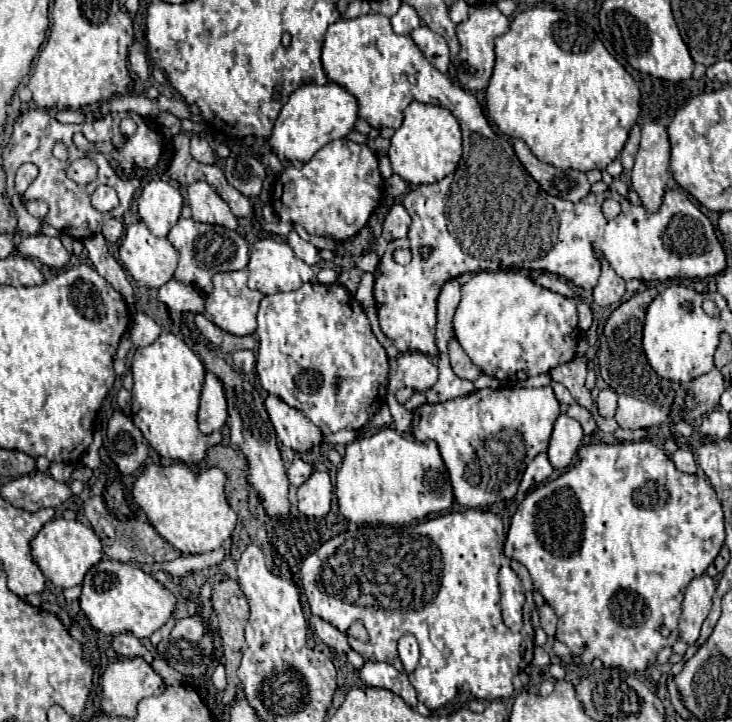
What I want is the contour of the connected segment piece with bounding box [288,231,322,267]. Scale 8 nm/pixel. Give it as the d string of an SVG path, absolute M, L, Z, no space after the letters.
M290 231L290 235L288 235L288 243L290 243L290 247L294 249L296 257L298 257L298 259L302 259L304 263L308 263L310 267L314 267L314 265L318 265L318 263L322 261L322 259L320 259L318 249L316 249L312 243L302 241L294 231Z

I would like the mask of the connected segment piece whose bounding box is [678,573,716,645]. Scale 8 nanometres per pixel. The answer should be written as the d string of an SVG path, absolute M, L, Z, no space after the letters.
M710 575L694 577L686 589L684 603L682 603L682 621L680 621L680 637L688 645L696 643L700 635L700 627L710 613L712 595L714 595L714 579Z

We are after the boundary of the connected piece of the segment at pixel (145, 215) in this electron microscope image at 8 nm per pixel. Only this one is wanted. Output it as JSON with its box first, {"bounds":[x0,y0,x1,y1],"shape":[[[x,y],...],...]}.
{"bounds":[138,181,182,237],"shape":[[[150,181],[138,197],[138,213],[156,237],[166,237],[180,217],[182,203],[178,187],[166,181]]]}

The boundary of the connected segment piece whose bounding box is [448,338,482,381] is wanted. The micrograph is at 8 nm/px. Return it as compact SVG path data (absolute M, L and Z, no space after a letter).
M456 338L451 339L450 343L448 343L448 353L450 353L452 369L460 379L468 379L468 381L476 381L478 379L478 375L482 371L470 361L470 357L464 353L464 349L460 347L460 343Z

